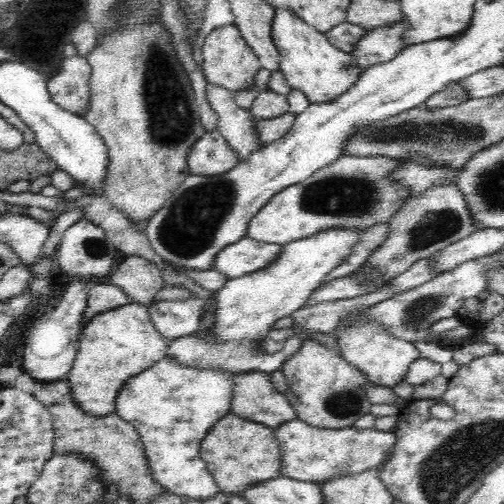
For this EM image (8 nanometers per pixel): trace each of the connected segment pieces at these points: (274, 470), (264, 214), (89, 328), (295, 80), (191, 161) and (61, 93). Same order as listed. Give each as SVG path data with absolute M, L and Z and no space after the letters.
M231 410L220 417L202 439L201 457L224 493L240 494L247 486L281 474L281 450L275 430L260 422L242 418Z
M348 156L317 170L302 182L287 186L275 194L249 220L247 236L268 244L286 244L310 238L311 234L332 227L352 227L367 230L369 226L388 223L406 204L409 188L391 180L391 174L401 165L389 156Z
M134 302L94 316L83 328L78 343L79 349L66 380L74 401L82 407L82 411L103 417L116 412L118 391L132 376L142 374L142 370L154 366L166 356L169 341L152 323L149 308Z
M288 7L275 10L271 33L280 53L280 71L284 73L291 88L302 90L309 103L331 101L346 92L364 72L350 53L334 47L325 34L300 19Z
M218 129L206 131L192 146L187 156L190 175L224 174L240 162Z
M86 56L64 58L57 74L47 80L53 102L62 110L84 115L90 106L90 73Z

